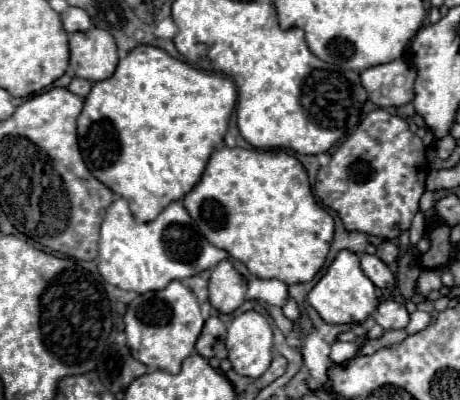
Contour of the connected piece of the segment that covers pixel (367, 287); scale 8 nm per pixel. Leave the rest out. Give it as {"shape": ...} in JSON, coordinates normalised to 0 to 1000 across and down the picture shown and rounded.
{"shape":[[[741,625],[724,660],[711,670],[707,690],[685,710],[685,720],[672,730],[667,755],[698,785],[707,805],[720,810],[763,810],[763,805],[789,805],[802,785],[820,770],[820,740],[815,740],[815,710],[789,685],[780,640],[759,625]]]}

